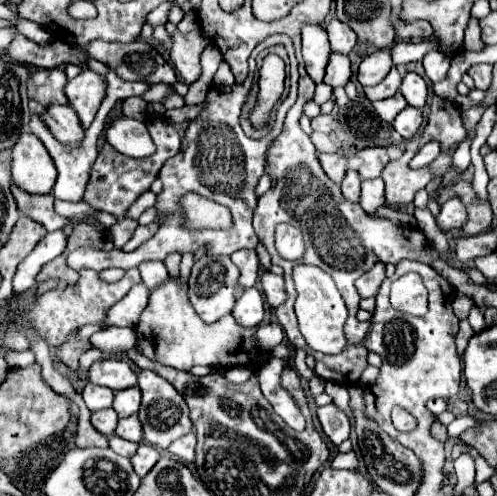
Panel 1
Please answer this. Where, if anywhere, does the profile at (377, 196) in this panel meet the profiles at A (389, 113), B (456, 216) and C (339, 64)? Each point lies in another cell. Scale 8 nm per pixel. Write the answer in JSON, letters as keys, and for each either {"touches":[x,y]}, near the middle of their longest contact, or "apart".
{"A":"apart","B":"apart","C":"apart"}

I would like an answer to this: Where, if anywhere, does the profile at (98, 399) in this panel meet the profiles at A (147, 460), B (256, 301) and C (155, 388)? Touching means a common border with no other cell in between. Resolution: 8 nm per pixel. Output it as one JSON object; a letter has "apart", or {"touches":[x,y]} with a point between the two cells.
{"A":"apart","B":"apart","C":"apart"}

